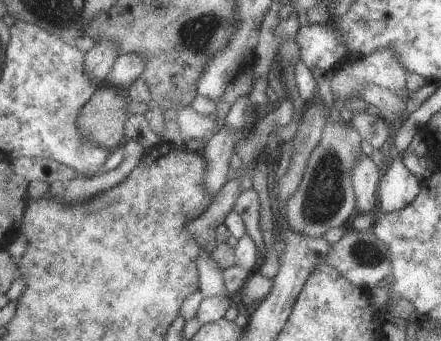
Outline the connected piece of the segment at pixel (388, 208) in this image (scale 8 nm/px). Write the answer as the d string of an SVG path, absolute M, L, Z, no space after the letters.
M391 142L392 164L379 180L378 196L381 212L393 213L407 207L421 191L419 179L403 163L402 155Z

